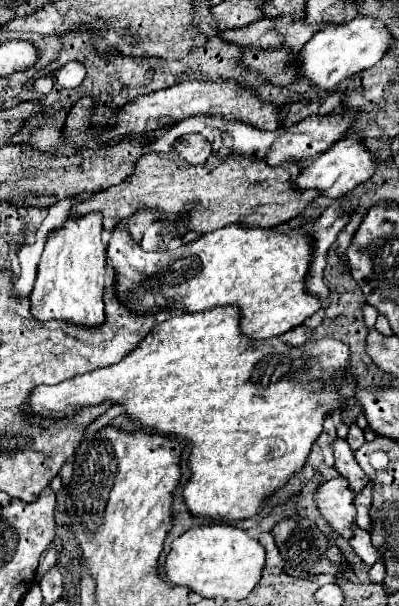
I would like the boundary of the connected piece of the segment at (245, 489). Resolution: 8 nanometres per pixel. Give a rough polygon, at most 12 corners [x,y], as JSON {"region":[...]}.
{"region":[[172,314],[118,364],[36,386],[30,412],[110,400],[190,444],[192,516],[250,518],[304,466],[334,338]]}

